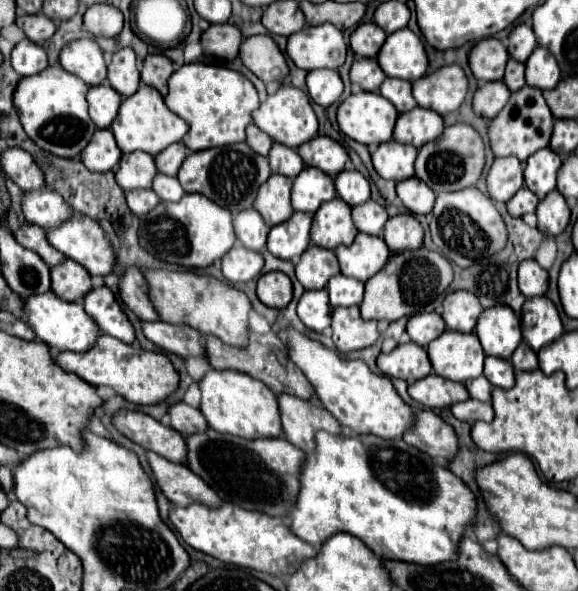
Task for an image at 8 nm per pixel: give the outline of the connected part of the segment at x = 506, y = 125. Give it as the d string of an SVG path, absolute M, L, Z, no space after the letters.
M524 85L520 91L512 93L508 105L504 105L504 109L488 123L488 139L490 139L492 153L496 157L514 155L520 161L526 161L538 149L548 147L552 125L554 125L554 117L542 97L542 91L536 87Z

